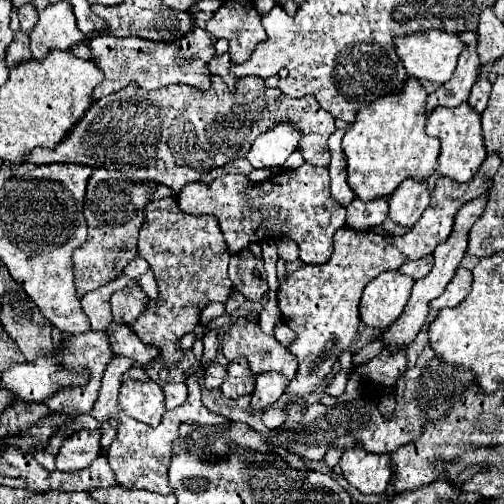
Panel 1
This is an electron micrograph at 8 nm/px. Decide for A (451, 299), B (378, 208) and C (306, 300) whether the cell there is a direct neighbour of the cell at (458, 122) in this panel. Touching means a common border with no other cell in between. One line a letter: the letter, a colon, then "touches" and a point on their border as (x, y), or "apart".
A: apart
B: apart
C: touches (469, 179)

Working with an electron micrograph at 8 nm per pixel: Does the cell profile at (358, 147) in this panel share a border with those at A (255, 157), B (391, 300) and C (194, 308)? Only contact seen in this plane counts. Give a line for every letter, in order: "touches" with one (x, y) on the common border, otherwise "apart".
A: apart
B: apart
C: apart

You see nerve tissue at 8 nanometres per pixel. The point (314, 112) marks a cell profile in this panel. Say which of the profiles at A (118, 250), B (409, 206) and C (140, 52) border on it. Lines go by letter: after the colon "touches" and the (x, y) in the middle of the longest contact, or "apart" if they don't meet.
A: touches (125, 177)
B: apart
C: touches (156, 89)

